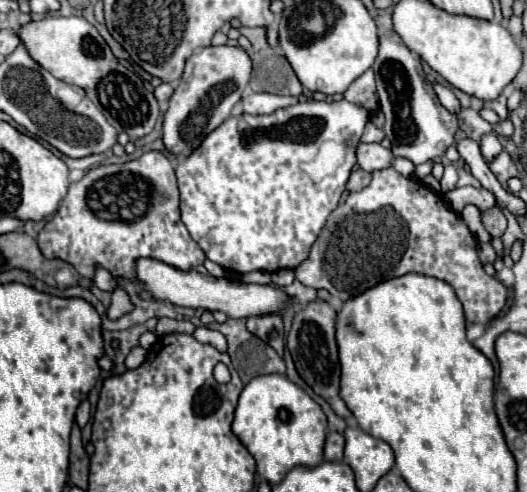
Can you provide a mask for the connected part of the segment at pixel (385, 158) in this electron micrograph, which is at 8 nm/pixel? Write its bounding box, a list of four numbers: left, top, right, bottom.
[356,143,392,171]

